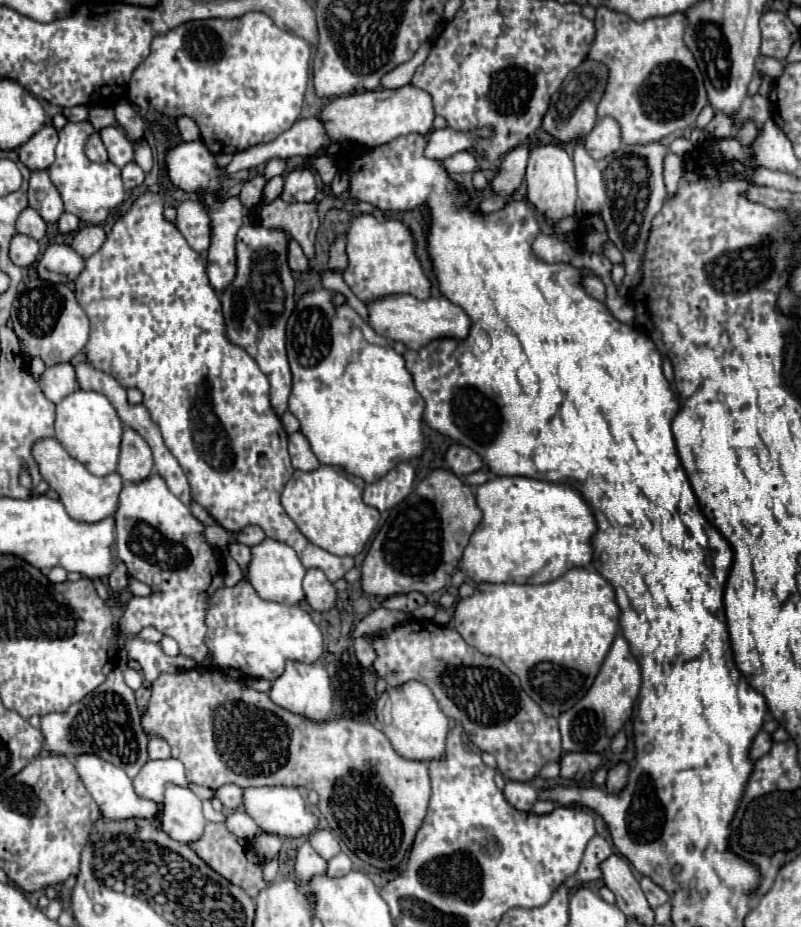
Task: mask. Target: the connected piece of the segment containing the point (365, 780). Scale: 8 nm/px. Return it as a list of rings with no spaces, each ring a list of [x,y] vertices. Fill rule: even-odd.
[[[195,667],[189,671],[161,673],[151,685],[151,697],[141,715],[141,727],[149,737],[161,737],[171,745],[171,757],[185,765],[189,781],[213,791],[225,783],[239,787],[283,785],[317,791],[319,811],[329,827],[359,859],[379,869],[399,869],[403,865],[431,797],[427,763],[411,761],[395,753],[389,739],[375,725],[347,717],[327,721],[307,719],[275,705],[267,693],[225,679],[219,669]]]

